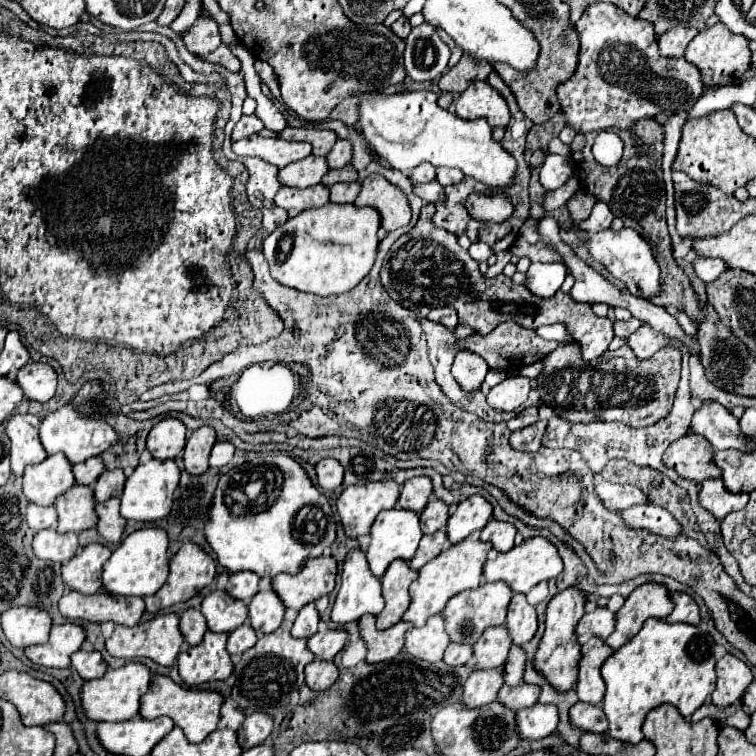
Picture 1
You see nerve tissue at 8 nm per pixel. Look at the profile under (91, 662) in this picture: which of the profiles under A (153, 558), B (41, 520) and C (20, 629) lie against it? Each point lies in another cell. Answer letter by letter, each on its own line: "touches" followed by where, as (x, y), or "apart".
A: apart
B: apart
C: apart

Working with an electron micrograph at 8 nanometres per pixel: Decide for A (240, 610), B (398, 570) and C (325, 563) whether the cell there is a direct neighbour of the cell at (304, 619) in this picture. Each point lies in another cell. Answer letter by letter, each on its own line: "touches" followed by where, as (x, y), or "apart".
A: apart
B: apart
C: touches (306, 603)

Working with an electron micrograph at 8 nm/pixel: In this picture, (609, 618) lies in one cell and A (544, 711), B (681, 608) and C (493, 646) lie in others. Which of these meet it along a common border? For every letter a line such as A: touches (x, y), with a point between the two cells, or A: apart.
A: apart
B: apart
C: apart

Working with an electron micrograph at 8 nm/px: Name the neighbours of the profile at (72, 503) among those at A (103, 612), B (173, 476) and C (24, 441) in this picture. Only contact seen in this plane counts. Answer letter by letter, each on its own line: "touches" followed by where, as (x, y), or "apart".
A: apart
B: apart
C: apart

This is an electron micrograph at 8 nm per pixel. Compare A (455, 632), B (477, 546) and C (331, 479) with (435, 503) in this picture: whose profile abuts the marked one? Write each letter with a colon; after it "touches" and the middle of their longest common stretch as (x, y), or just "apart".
A: apart
B: apart
C: apart

